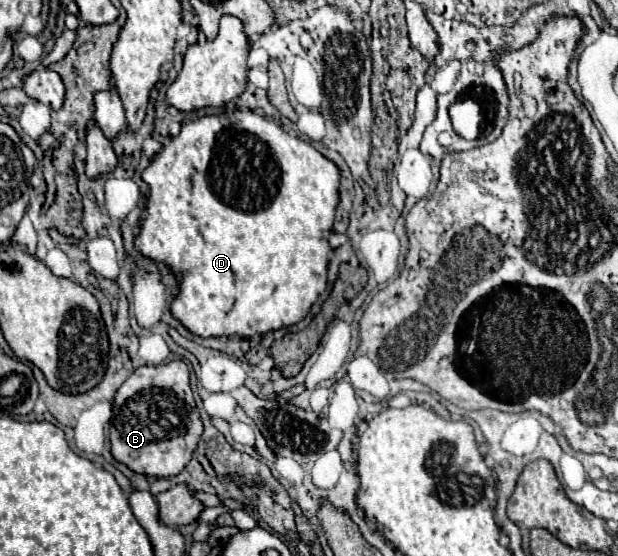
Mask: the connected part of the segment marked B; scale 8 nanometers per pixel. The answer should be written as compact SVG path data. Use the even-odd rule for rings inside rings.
M181 359L135 369L115 393L109 429L111 453L137 473L147 477L171 477L181 473L193 457L201 433L203 423L189 387L189 371Z

